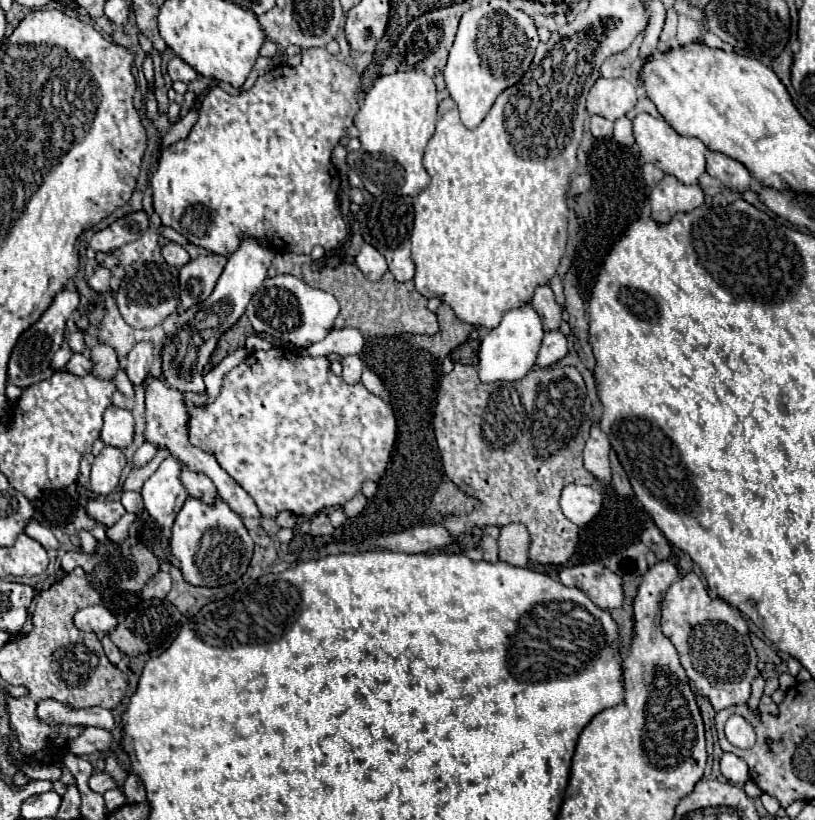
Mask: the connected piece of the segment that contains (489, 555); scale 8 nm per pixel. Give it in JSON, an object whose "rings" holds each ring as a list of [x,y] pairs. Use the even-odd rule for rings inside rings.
{"rings":[[[484,527],[484,537],[482,537],[482,551],[484,551],[484,559],[488,563],[498,563],[498,535],[500,529],[498,527]]]}

